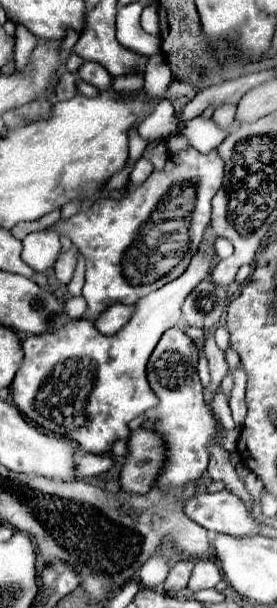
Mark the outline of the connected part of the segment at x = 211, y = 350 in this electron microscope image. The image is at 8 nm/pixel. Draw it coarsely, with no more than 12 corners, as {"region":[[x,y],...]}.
{"region":[[213,332],[205,336],[205,358],[209,360],[211,384],[205,388],[205,402],[227,376],[225,354],[213,340]]}

